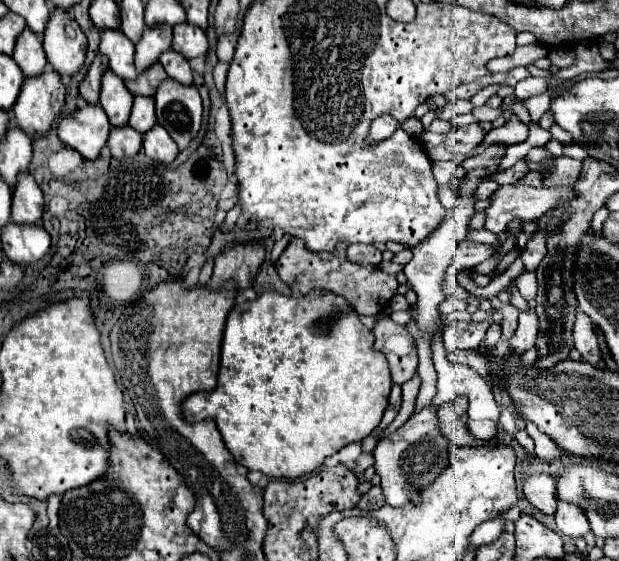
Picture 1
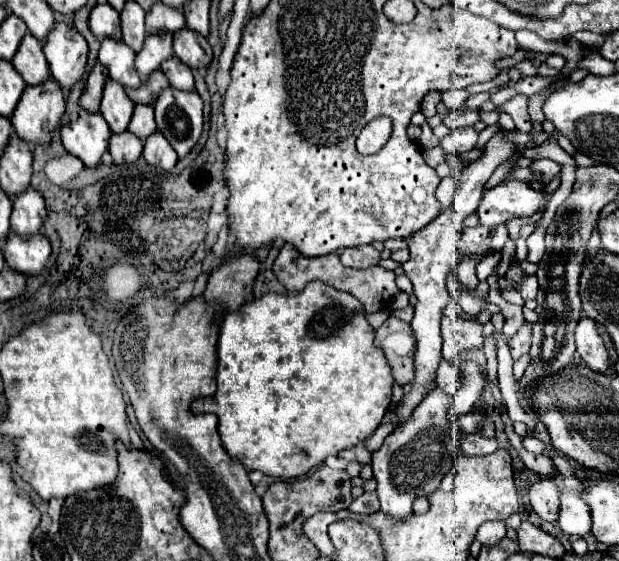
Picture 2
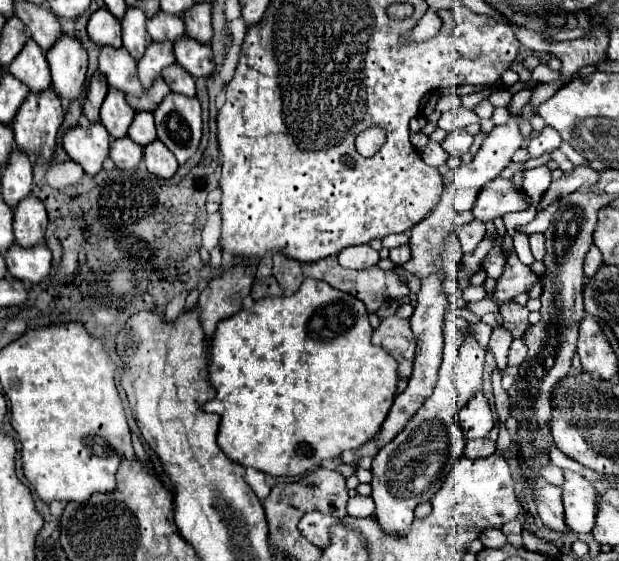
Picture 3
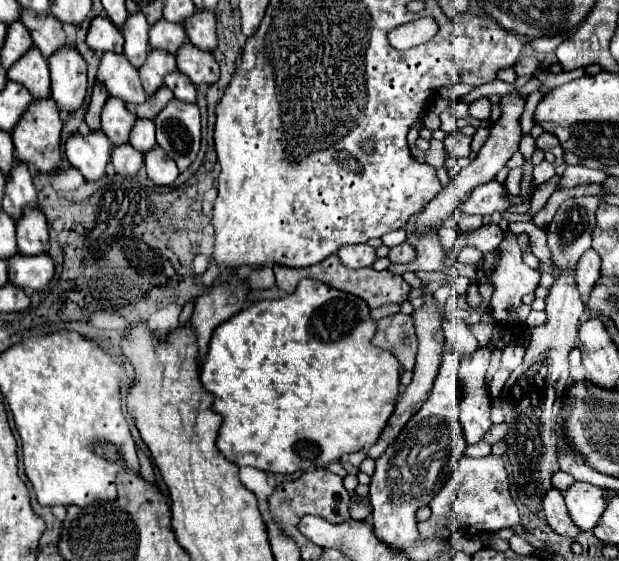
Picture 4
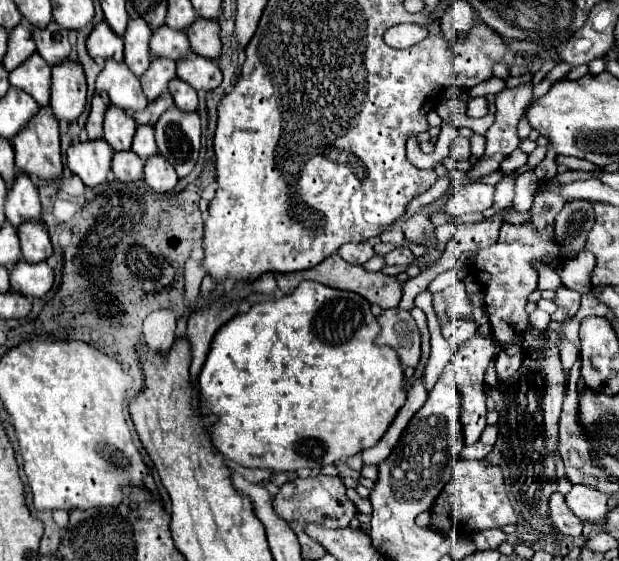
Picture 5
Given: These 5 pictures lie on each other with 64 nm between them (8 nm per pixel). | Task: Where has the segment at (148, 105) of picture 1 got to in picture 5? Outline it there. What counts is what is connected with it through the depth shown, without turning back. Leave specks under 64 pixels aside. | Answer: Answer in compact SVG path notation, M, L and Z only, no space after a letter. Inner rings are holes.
M138 126L136 140L132 142L132 152L138 154L142 160L148 160L150 156L156 156L158 154L156 140L154 140L154 128Z

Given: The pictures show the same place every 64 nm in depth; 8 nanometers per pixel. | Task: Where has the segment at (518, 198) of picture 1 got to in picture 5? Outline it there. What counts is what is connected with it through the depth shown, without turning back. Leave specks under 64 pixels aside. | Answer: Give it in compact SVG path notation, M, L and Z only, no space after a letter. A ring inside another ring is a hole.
M476 182L454 192L448 198L444 212L454 218L460 218L462 214L468 214L468 212L484 212L492 206L492 200L494 200L494 186Z

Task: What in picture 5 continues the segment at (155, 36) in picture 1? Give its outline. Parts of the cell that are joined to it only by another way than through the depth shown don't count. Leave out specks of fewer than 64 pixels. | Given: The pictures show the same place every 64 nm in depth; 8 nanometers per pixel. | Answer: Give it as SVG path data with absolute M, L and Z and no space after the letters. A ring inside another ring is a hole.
M152 60L148 72L140 76L142 90L148 98L148 102L154 102L162 94L168 92L168 82L176 78L176 64L172 60Z

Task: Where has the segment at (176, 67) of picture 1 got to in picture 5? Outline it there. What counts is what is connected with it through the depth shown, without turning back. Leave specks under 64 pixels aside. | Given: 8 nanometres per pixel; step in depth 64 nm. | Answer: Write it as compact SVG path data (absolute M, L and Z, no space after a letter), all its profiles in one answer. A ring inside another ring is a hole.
M176 78L176 80L172 80L172 84L168 84L168 90L174 98L174 104L182 112L196 112L198 110L198 96L196 96L196 90L192 90L192 86L188 86Z

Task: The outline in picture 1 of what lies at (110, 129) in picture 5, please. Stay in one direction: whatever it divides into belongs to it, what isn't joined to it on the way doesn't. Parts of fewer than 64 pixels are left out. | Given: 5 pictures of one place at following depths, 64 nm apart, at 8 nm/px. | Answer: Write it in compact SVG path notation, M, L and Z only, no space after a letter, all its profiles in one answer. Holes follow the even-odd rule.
M108 70L102 80L100 106L104 108L108 120L114 128L122 128L128 124L132 102L134 102L134 96L126 90L124 82L114 72Z

